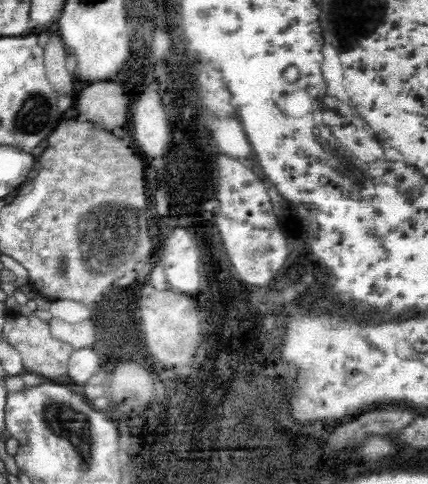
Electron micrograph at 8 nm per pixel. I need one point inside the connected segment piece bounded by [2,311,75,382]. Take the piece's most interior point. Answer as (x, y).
(42, 354)

